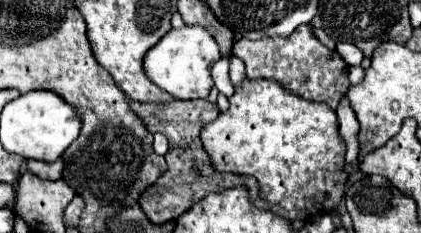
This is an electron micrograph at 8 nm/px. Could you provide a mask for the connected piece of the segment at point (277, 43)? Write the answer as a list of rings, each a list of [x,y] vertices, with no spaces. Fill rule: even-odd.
[[[300,25],[288,37],[262,37],[258,41],[238,39],[232,47],[232,55],[244,63],[250,79],[272,79],[288,93],[308,101],[326,103],[330,109],[338,107],[338,101],[350,87],[348,65],[342,61],[342,57],[338,57],[336,51],[324,47],[316,39],[312,25]]]

